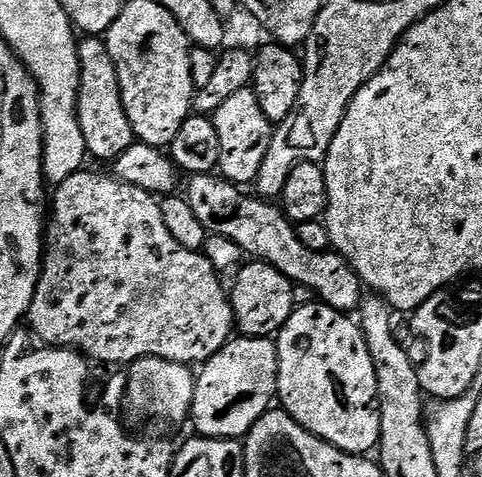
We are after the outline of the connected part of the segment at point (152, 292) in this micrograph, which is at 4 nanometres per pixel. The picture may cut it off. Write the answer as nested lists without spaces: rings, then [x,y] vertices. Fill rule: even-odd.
[[[83,169],[53,188],[52,210],[49,212],[48,226],[44,231],[42,275],[38,278],[36,293],[30,302],[28,324],[30,323],[35,337],[39,339],[39,344],[77,351],[79,355],[85,355],[87,360],[95,364],[98,362],[129,365],[137,359],[167,359],[173,363],[201,365],[207,363],[219,349],[230,342],[236,331],[230,296],[227,288],[222,288],[218,279],[221,279],[220,273],[202,251],[184,249],[184,245],[180,245],[180,241],[176,241],[176,237],[168,233],[168,225],[164,225],[161,202],[155,196],[136,185],[128,185],[113,174],[97,175],[94,171]]]

